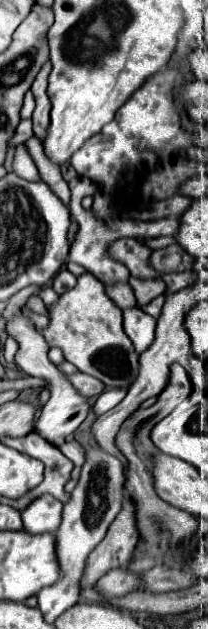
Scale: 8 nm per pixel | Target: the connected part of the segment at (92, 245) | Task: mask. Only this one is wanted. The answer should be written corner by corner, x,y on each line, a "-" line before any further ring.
75,177
69,181
69,189
71,189
71,203
69,203
69,211
71,217
77,221
79,229
75,235
75,241
71,245
69,251
69,261
83,265
89,273
93,273
99,281
103,283
113,283
113,281
127,281
129,279
129,269
125,269
123,263
115,261
109,255
109,247
113,245
113,241
117,241
117,237
143,237
143,239
151,239
151,237
161,237
161,235
175,235
177,227
179,227
179,219
175,217
165,217
165,219
157,219
157,221
129,221
129,219
115,219
111,223
103,223
99,219
95,219
95,215
91,211
85,211
81,207
81,199
87,193
93,193
91,189
97,189
89,179
85,177

